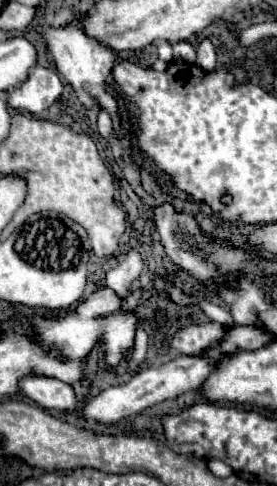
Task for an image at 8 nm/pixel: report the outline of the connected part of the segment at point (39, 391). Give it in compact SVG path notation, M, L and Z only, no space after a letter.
M25 375L19 379L19 391L27 399L35 401L37 405L45 409L63 409L73 411L75 409L75 393L71 385L45 375Z

